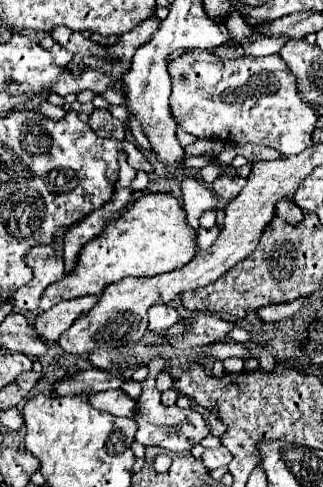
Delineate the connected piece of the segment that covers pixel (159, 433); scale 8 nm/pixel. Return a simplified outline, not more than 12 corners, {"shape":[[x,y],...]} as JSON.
{"shape":[[155,357],[137,399],[135,441],[189,451],[209,435],[193,409],[161,405],[155,387],[165,357]]}

